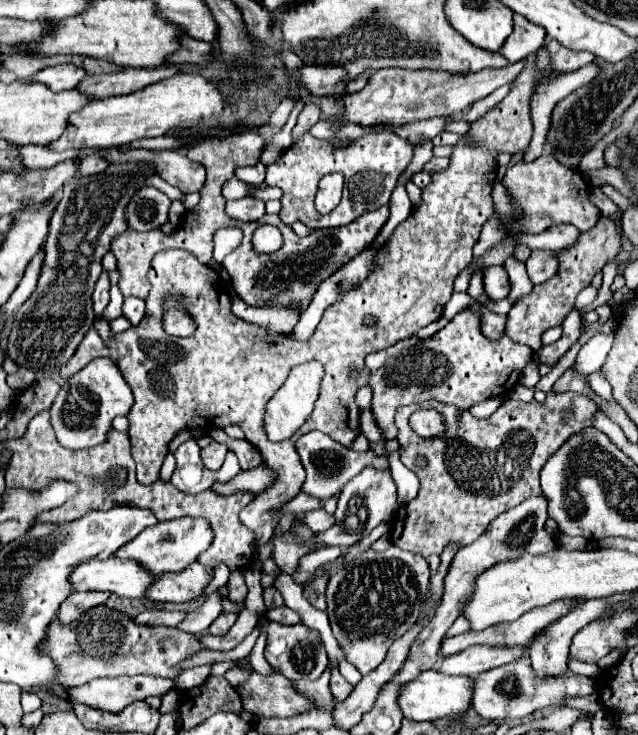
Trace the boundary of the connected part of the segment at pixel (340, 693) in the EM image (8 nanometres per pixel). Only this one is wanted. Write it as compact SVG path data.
M334 662L334 670L332 670L332 680L330 680L330 690L332 690L332 696L334 696L334 702L340 704L344 702L344 698L348 698L348 694L352 692L352 684L348 684L336 670L336 662Z

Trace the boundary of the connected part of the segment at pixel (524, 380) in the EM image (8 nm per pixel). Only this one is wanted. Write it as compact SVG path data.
M532 358L526 365L520 377L519 382L521 385L526 386L527 388L534 388L534 386L536 386L536 383L538 383L541 378L537 368L538 364L537 360Z

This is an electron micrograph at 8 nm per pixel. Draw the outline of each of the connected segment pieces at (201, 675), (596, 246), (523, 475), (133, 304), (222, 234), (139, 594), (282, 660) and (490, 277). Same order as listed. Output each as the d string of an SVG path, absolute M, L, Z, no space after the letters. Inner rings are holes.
M204 664L204 666L196 666L190 670L184 670L178 678L176 678L176 690L192 690L196 686L200 686L208 676L210 676L210 668L212 664Z
M600 220L592 230L580 232L576 246L554 252L558 258L558 272L548 282L534 286L534 290L526 298L518 300L511 307L505 326L506 334L518 344L526 344L532 350L540 350L542 348L540 336L544 334L544 330L552 326L560 326L564 322L564 318L574 308L574 300L578 292L584 286L588 286L594 274L600 272L608 260L614 260L618 252L620 252L620 236L612 220Z
M564 392L556 396L548 394L542 404L536 400L528 404L506 400L490 418L484 418L484 420L478 420L468 410L460 410L456 406L448 406L436 400L432 404L446 418L448 432L444 436L420 438L410 430L408 420L396 422L396 426L400 428L398 440L400 440L400 446L404 448L402 462L420 478L420 492L412 502L408 502L396 514L394 536L398 538L392 538L392 544L412 554L420 554L424 558L428 558L430 554L442 554L450 544L456 544L456 550L472 544L476 538L480 538L480 534L488 528L488 524L498 514L524 502L530 496L544 496L544 492L540 490L540 470L544 468L544 462L548 462L548 458L572 434L578 434L580 430L592 426L594 414L598 410L598 404L592 398L578 392ZM416 458L424 458L426 466L424 468L416 466Z
M126 298L124 300L124 316L132 326L138 326L144 318L144 300L142 298Z
M222 228L214 234L214 260L220 264L228 252L232 252L242 242L240 228Z
M110 556L106 560L90 560L90 562L80 564L72 572L70 582L74 590L100 590L100 592L110 592L110 594L124 596L124 598L146 598L148 586L156 582L156 576L144 570L144 566L140 566L140 562L136 560L124 560L118 556Z
M260 616L260 620L264 622L264 628L268 632L264 656L272 666L276 666L286 678L290 678L294 682L304 680L304 678L310 678L310 680L320 678L322 670L328 664L328 658L326 658L326 650L324 650L324 644L320 640L320 634L316 630L308 628L302 622L294 624L294 626L286 626L286 624L280 624L280 622L272 622L264 616Z
M488 266L484 270L484 290L486 290L486 298L490 300L502 300L508 296L510 282L502 266Z

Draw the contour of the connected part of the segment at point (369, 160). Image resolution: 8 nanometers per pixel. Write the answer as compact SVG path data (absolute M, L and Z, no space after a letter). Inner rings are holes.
M394 132L366 134L366 136L362 136L362 140L356 140L348 148L334 148L326 140L316 140L310 134L304 134L276 162L266 166L264 182L282 188L284 196L280 200L282 210L278 216L288 226L294 222L304 222L312 230L334 228L334 226L350 224L364 212L386 206L392 190L396 188L398 178L412 162L412 156L414 156L412 144L408 140L396 136ZM330 172L344 174L344 198L342 198L342 204L336 210L332 210L330 214L316 214L316 206L314 206L316 186L318 186L320 178Z

